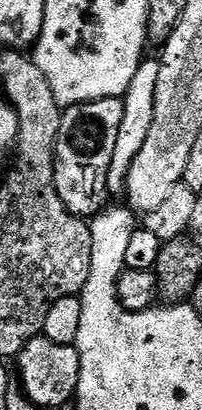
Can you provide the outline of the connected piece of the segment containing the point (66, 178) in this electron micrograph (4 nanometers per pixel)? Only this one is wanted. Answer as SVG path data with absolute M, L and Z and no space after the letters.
M112 97L70 105L62 112L53 152L53 182L59 191L59 199L63 199L71 215L92 219L106 208L105 197L110 196L111 155L115 155L115 139L119 139L124 106L122 98Z

